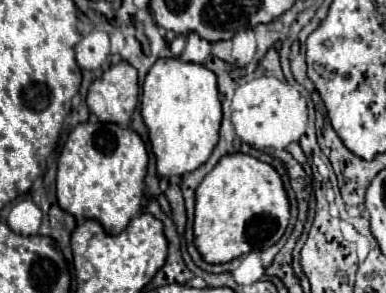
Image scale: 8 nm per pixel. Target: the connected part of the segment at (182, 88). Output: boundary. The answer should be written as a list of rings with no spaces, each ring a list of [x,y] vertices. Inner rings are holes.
[[[178,57],[158,59],[144,79],[140,113],[148,127],[158,175],[182,177],[206,163],[218,143],[222,103],[216,87],[216,75],[200,63],[186,63]]]

